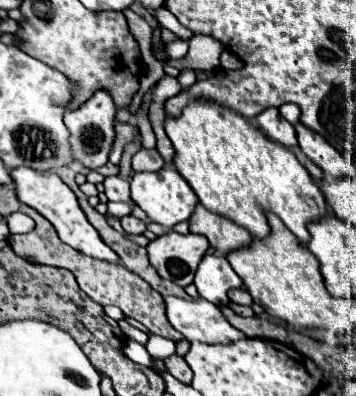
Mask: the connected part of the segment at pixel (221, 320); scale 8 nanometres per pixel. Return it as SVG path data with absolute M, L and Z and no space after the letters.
M164 297L164 301L170 325L188 341L226 345L246 337L242 331L228 323L228 319L214 303L206 299L184 301L178 297Z

